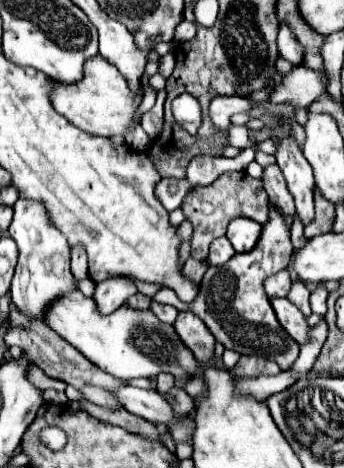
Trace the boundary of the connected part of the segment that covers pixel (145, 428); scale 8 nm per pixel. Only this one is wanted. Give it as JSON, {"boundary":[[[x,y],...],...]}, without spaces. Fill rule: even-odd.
{"boundary":[[[78,400],[80,404],[80,410],[88,412],[90,416],[102,420],[102,422],[108,422],[108,424],[116,424],[116,426],[122,426],[126,428],[128,432],[134,432],[134,434],[142,434],[146,438],[152,438],[152,440],[158,440],[158,432],[156,432],[156,426],[140,416],[134,416],[130,412],[126,412],[124,408],[122,410],[108,410],[106,406],[96,406],[94,402],[88,402],[88,400]]]}

